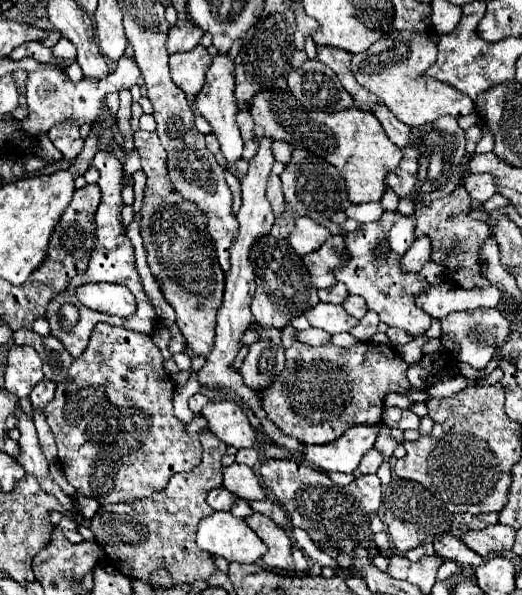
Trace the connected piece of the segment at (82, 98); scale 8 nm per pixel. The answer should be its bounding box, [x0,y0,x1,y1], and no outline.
[23,57,139,133]

